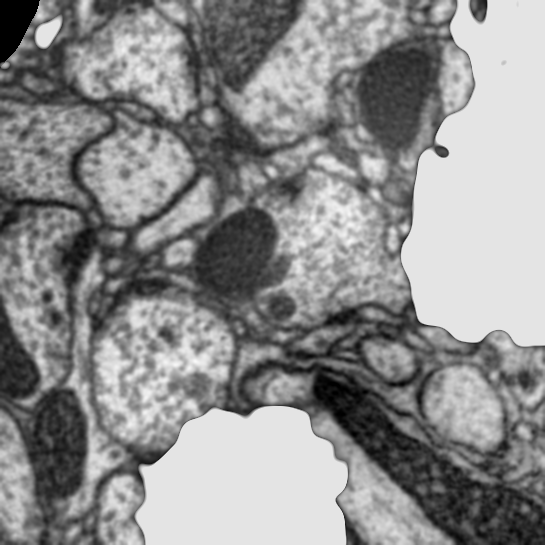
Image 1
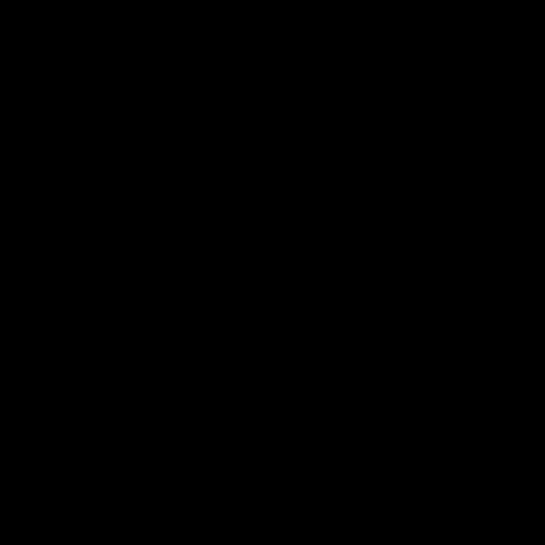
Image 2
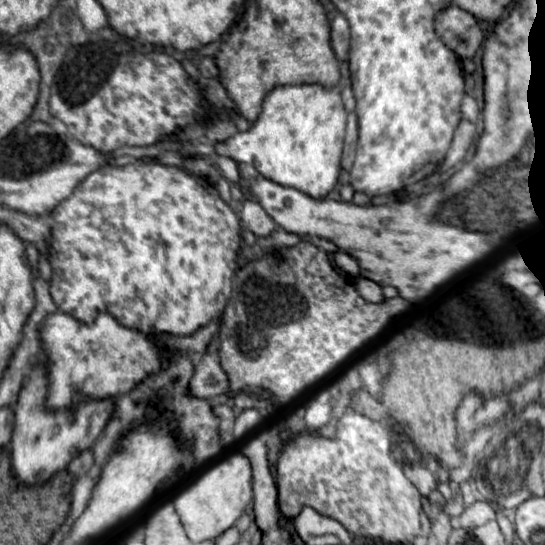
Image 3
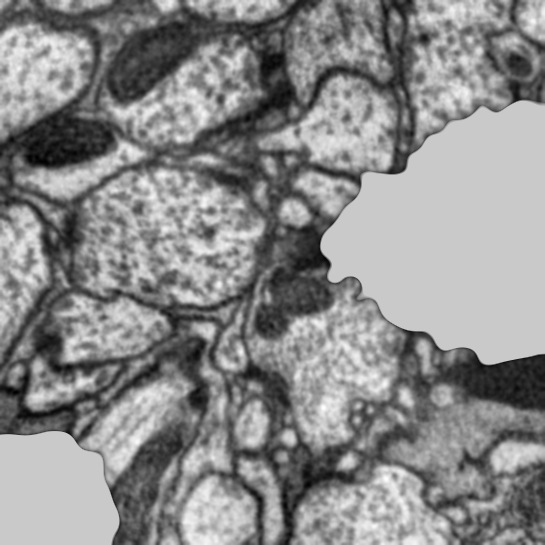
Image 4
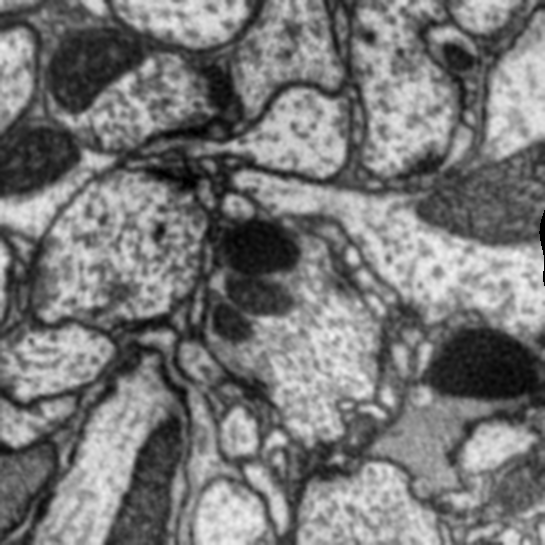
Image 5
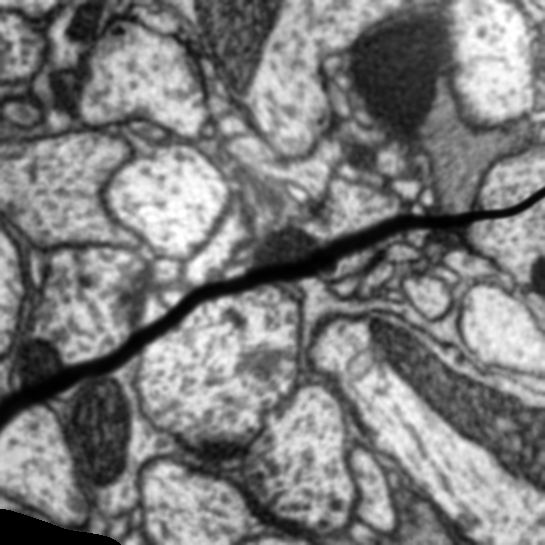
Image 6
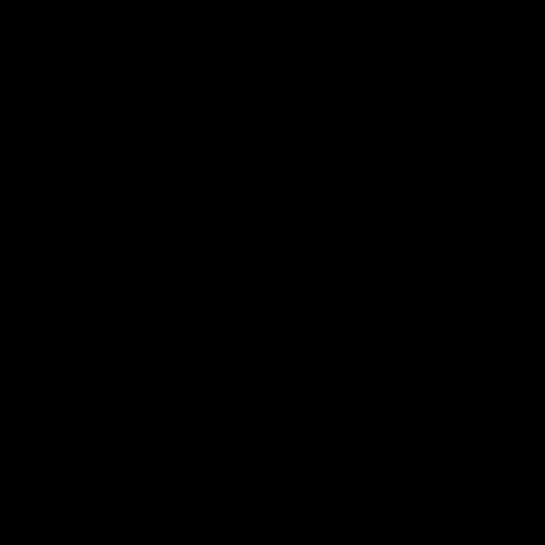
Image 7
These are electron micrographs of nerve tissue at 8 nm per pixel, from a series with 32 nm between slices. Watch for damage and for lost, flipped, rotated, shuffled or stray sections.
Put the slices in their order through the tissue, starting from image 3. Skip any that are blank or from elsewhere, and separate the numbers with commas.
3, 4, 5, 1, 6

